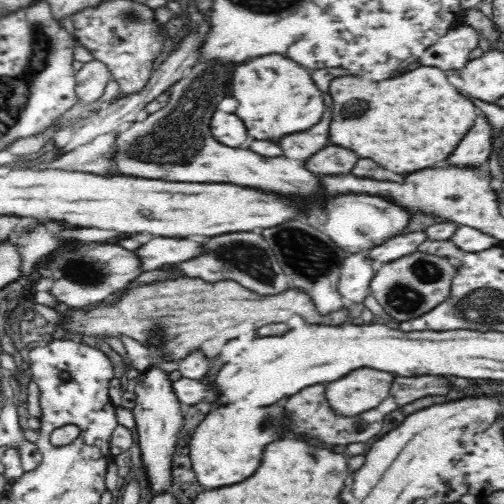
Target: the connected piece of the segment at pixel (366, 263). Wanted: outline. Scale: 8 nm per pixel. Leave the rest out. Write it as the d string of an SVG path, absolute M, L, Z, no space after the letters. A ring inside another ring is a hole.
M350 254L344 258L337 289L348 303L363 303L366 296L371 294L370 283L377 266L366 254Z

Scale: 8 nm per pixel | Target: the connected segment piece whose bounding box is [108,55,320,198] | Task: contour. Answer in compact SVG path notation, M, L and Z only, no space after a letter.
M201 56L200 60L184 76L175 82L168 93L166 106L149 114L142 121L134 121L126 130L115 134L116 142L114 151L114 166L112 172L108 174L124 174L124 176L138 176L138 178L158 178L158 180L170 180L170 182L228 182L228 184L240 184L240 186L252 186L264 192L276 192L282 196L300 196L300 198L310 198L312 194L318 194L320 182L318 178L308 172L303 164L298 164L296 160L290 160L286 156L266 157L256 154L252 150L244 150L240 147L230 147L222 145L216 141L209 127L212 115L217 111L220 101L226 96L230 96L230 66L220 60L208 60Z

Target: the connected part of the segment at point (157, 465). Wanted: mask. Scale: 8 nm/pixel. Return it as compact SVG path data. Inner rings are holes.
M149 368L143 371L138 378L135 388L135 405L133 408L134 419L138 429L138 442L142 450L144 466L150 479L150 486L154 495L167 492L166 488L172 484L172 454L176 448L176 434L182 430L182 404L176 397L174 381L160 368Z

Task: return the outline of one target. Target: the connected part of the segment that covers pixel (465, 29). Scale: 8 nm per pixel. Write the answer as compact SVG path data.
M469 24L451 28L440 40L430 46L420 60L424 66L436 66L442 70L456 70L466 66L470 52L478 48L479 32Z

